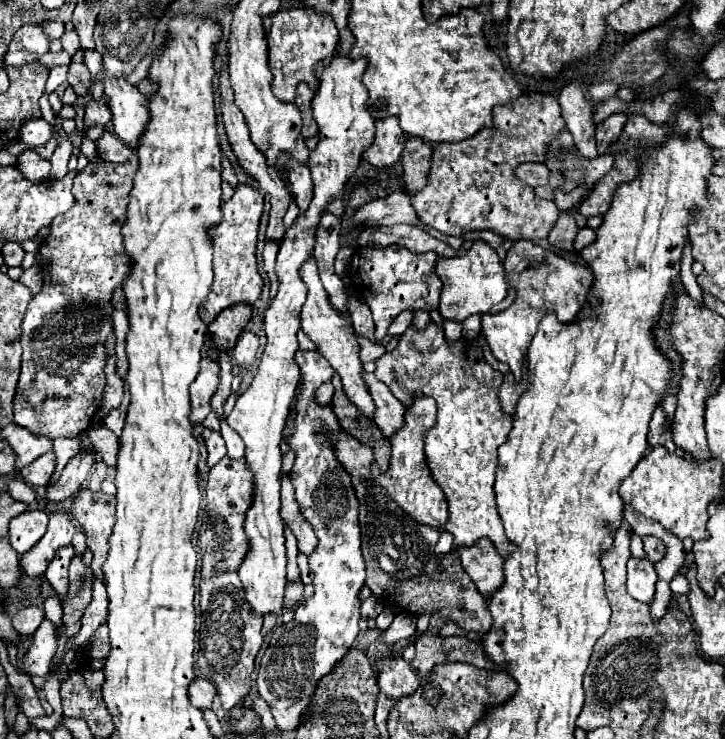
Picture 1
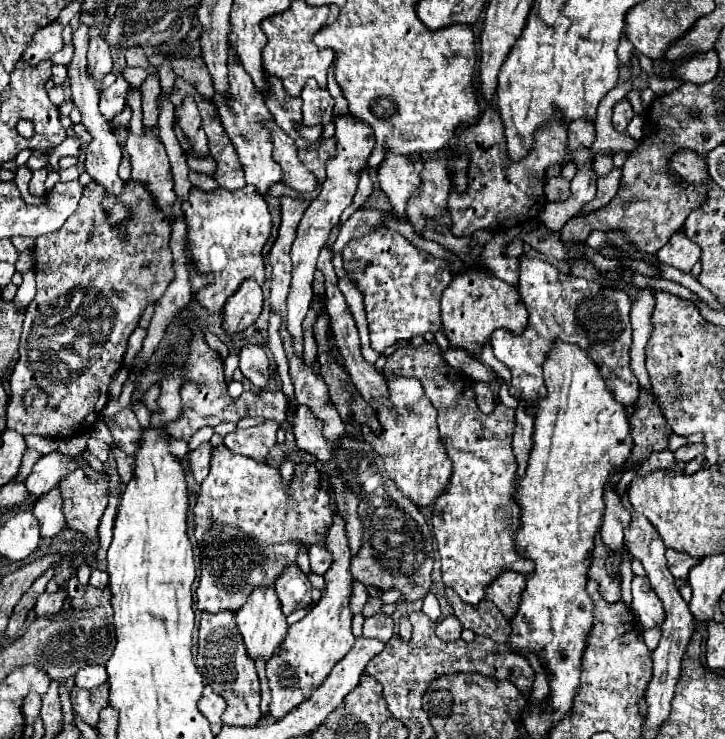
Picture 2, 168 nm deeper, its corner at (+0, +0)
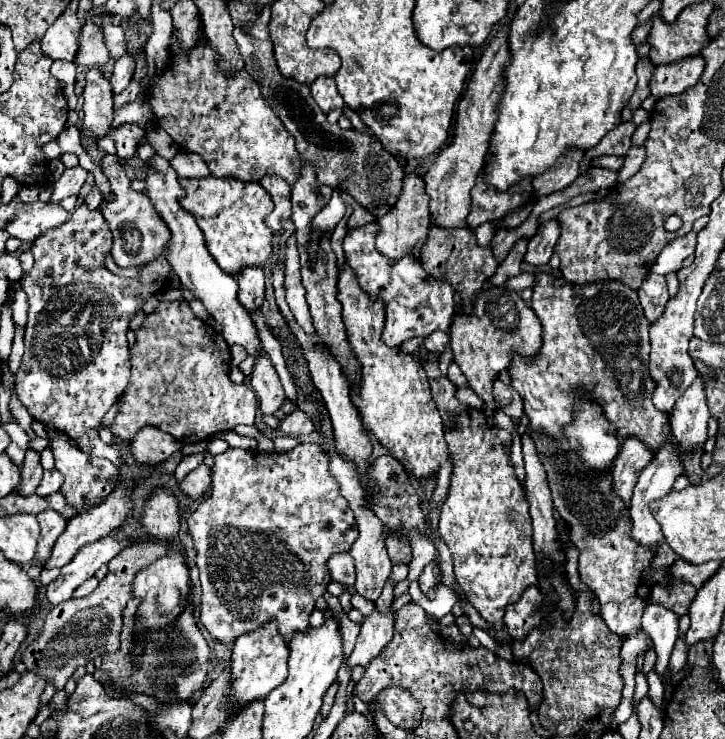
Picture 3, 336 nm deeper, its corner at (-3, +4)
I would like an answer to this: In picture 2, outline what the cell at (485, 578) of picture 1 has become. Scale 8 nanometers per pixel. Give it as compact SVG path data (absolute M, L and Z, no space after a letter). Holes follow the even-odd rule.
M503 572L487 586L487 598L503 612L505 618L511 618L517 610L519 596L525 588L525 576L519 572Z

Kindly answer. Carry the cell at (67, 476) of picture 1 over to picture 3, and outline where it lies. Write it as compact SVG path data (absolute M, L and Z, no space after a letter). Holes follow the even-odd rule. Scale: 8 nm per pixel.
M46 510L38 514L38 522L40 522L40 538L38 538L38 550L34 556L34 564L44 566L46 560L50 560L50 550L54 548L58 536L66 528L66 520L58 512Z

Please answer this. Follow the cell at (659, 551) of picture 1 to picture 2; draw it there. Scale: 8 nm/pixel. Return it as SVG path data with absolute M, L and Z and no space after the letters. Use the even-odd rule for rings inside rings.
M667 548L667 566L675 578L687 578L691 566L695 564L697 564L695 558L683 556L683 552L675 552L673 548Z

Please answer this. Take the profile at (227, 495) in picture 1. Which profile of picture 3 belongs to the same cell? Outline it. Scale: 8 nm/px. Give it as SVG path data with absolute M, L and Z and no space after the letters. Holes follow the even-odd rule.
M298 444L286 454L228 448L214 456L212 494L188 518L188 530L198 550L202 582L200 622L220 644L232 648L242 632L252 632L266 620L278 620L278 630L286 642L294 638L294 632L310 628L308 618L316 608L316 600L332 582L326 560L334 554L350 552L358 538L354 514L342 500L338 482L330 476L328 460L318 444Z

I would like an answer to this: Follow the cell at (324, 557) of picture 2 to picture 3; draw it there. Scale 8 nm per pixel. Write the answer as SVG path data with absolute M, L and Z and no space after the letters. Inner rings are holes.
M334 554L328 560L328 568L334 582L342 582L346 586L354 586L356 580L356 568L350 554Z

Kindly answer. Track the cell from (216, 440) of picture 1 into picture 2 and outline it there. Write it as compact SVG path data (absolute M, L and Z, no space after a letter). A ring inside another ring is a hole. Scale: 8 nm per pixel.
M209 442L201 444L197 450L191 452L189 464L191 464L191 470L193 470L197 482L201 482L207 476L209 466L211 466L211 456L213 456L213 446Z

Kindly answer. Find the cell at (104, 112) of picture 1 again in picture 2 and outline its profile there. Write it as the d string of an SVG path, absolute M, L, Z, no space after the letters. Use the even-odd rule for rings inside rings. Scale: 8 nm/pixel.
M119 76L115 80L115 84L111 84L109 88L105 88L101 92L101 100L99 100L99 110L103 112L105 120L115 118L117 114L121 114L121 110L125 108L125 94L127 94L127 80L123 76Z

